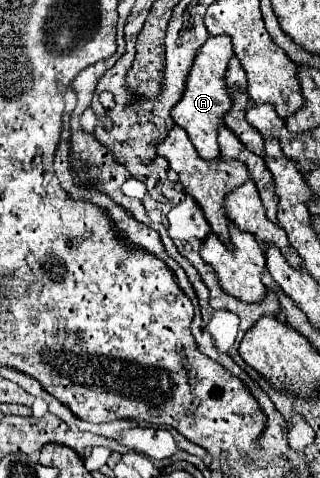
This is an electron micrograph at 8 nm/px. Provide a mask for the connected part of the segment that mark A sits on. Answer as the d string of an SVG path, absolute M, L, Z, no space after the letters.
M209 36L195 54L181 100L171 110L171 118L175 120L175 124L189 134L193 146L205 160L213 160L219 156L217 126L223 124L223 114L231 106L227 86L225 86L225 70L231 56L233 56L233 48L227 36Z

